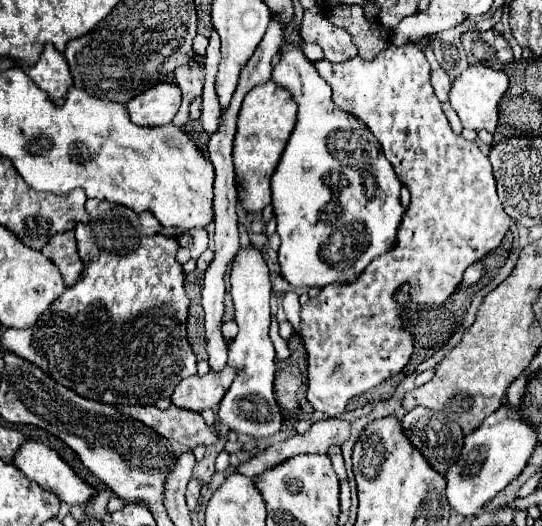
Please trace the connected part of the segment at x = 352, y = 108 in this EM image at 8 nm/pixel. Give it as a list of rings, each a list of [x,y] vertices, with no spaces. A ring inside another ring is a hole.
[[[390,44],[384,52],[380,52],[380,56],[376,56],[372,62],[366,62],[362,60],[360,56],[344,62],[344,64],[332,64],[328,60],[320,60],[316,62],[316,70],[320,72],[320,76],[332,86],[332,100],[336,102],[336,106],[340,106],[342,110],[354,114],[358,120],[362,120],[368,130],[376,136],[376,140],[380,142],[382,146],[382,152],[384,156],[388,158],[388,162],[394,166],[396,170],[396,176],[400,178],[400,182],[410,190],[410,206],[408,210],[404,212],[402,216],[402,222],[398,226],[398,234],[396,234],[396,244],[392,250],[388,250],[386,254],[378,256],[376,260],[372,260],[368,264],[368,268],[362,272],[362,276],[356,278],[356,282],[352,284],[334,284],[334,286],[324,286],[320,290],[320,294],[316,298],[310,298],[302,310],[300,310],[300,336],[304,340],[304,346],[306,346],[306,352],[308,352],[308,402],[318,410],[318,412],[324,412],[328,416],[340,416],[348,404],[350,398],[358,396],[358,394],[364,394],[366,390],[378,386],[382,380],[402,372],[402,368],[408,364],[410,356],[412,356],[412,348],[414,348],[414,340],[412,340],[412,334],[408,330],[410,326],[410,320],[406,324],[406,318],[410,316],[404,316],[406,312],[410,312],[412,308],[422,308],[422,306],[440,306],[446,302],[446,298],[458,288],[458,284],[462,282],[462,272],[482,260],[486,254],[490,254],[492,250],[496,250],[504,238],[504,234],[508,232],[510,228],[510,216],[504,212],[500,200],[498,200],[498,194],[496,194],[496,182],[494,182],[494,176],[492,176],[492,170],[490,170],[490,162],[488,162],[488,156],[480,152],[480,148],[476,146],[476,142],[468,142],[464,140],[462,136],[456,136],[446,120],[446,114],[442,112],[442,104],[440,100],[436,98],[432,86],[430,86],[430,64],[424,56],[424,52],[420,48],[416,48],[414,44],[404,44],[404,46],[396,46],[396,44]]]

